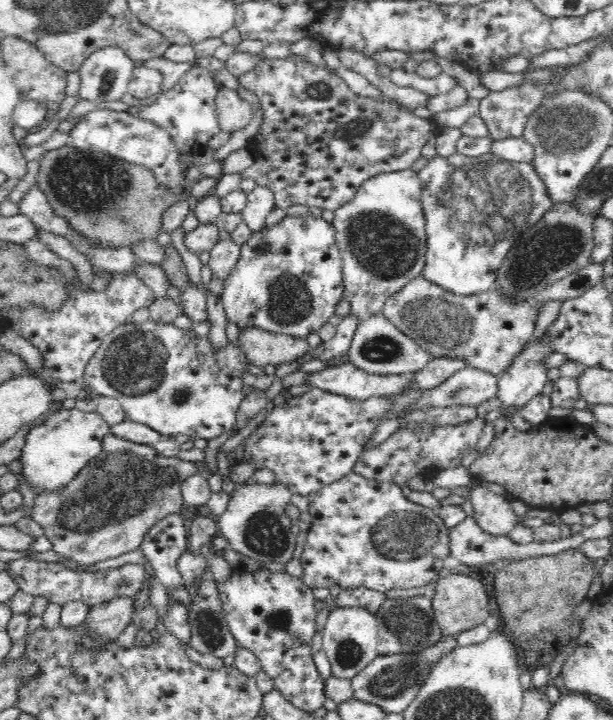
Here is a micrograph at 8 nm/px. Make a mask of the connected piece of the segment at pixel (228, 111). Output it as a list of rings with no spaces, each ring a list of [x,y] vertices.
[[[220,87],[215,98],[220,129],[225,133],[234,133],[250,124],[253,107],[243,100],[234,90]]]

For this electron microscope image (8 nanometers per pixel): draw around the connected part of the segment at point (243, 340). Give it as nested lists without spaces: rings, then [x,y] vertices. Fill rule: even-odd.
[[[258,327],[240,329],[240,351],[249,362],[258,366],[296,361],[311,350],[305,338],[274,334]]]

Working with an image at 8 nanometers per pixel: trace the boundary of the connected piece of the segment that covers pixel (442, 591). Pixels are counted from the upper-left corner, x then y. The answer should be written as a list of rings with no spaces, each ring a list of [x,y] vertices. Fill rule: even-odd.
[[[448,574],[437,581],[435,596],[433,597],[433,612],[435,620],[440,624],[443,636],[456,636],[467,632],[470,628],[491,622],[488,599],[490,594],[478,581],[464,574]]]

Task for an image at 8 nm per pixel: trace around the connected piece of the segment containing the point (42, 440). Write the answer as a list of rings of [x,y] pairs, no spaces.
[[[56,409],[27,432],[19,458],[23,468],[21,474],[32,484],[37,495],[40,492],[60,492],[88,462],[101,454],[102,440],[110,433],[110,424],[97,410]]]

